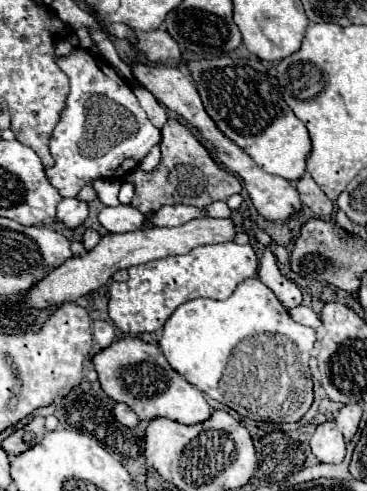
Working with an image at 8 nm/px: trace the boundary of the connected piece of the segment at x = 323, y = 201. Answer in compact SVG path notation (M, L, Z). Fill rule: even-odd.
M309 173L295 181L295 189L299 191L303 205L307 205L317 217L329 217L333 213L333 201L327 199L327 195L319 189L313 177L309 177Z

